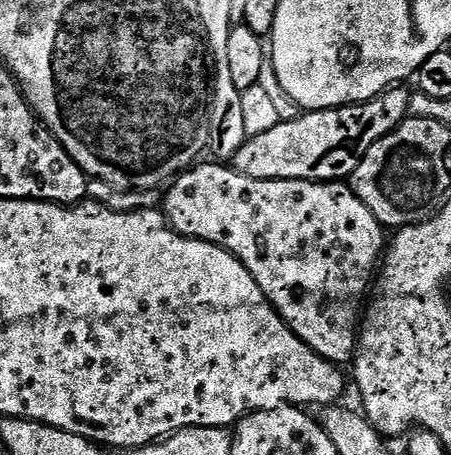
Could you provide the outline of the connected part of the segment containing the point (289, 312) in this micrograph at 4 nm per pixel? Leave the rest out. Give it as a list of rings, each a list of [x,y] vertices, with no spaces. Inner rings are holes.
[[[200,162],[198,165],[184,171],[166,188],[165,194],[162,196],[161,210],[166,215],[167,222],[171,224],[172,229],[177,233],[188,235],[190,239],[204,239],[206,243],[212,243],[229,253],[233,253],[233,257],[237,257],[241,261],[241,265],[245,265],[245,269],[249,269],[249,273],[257,281],[257,285],[265,293],[265,297],[269,300],[271,306],[275,308],[276,313],[290,325],[293,333],[297,333],[297,337],[301,337],[301,341],[305,341],[305,345],[309,345],[309,349],[313,349],[320,357],[328,359],[333,364],[350,364],[355,354],[361,330],[361,320],[365,314],[365,304],[369,299],[367,290],[370,287],[372,290],[373,280],[376,278],[377,268],[380,266],[381,256],[385,251],[385,239],[383,243],[385,228],[383,224],[377,221],[377,217],[373,217],[373,213],[369,213],[369,209],[365,209],[365,205],[356,197],[354,191],[346,182],[314,183],[304,179],[261,181],[253,177],[245,177],[222,162],[210,162]]]

